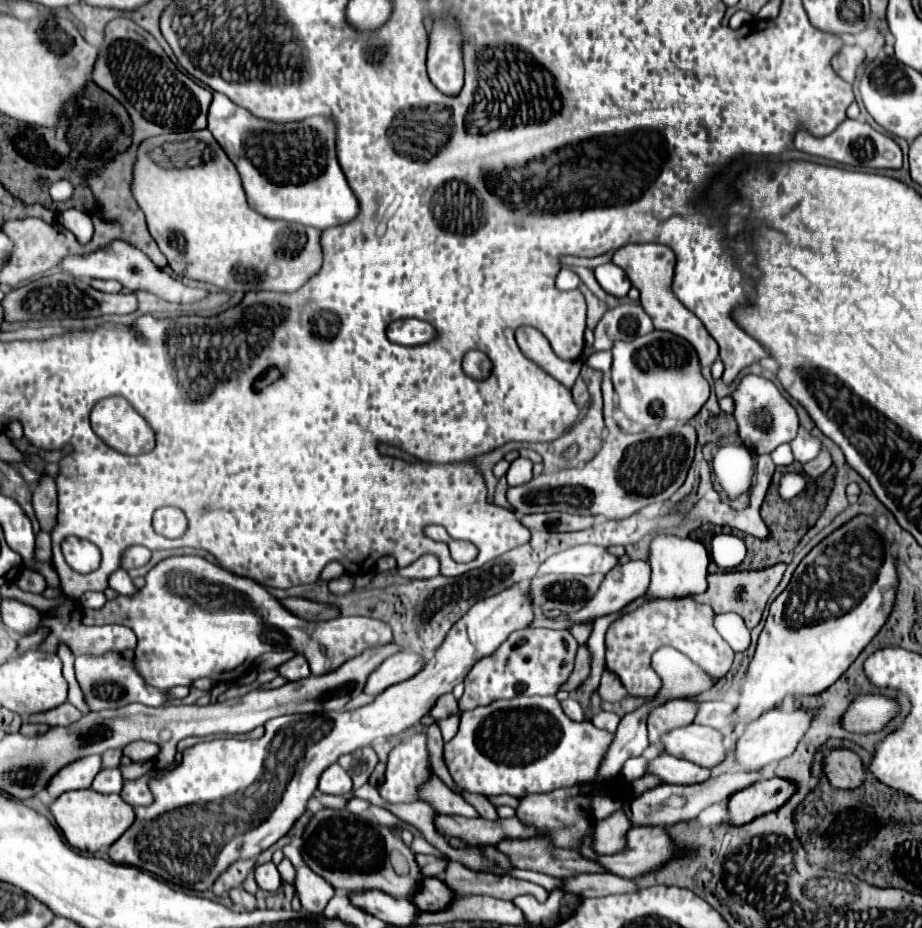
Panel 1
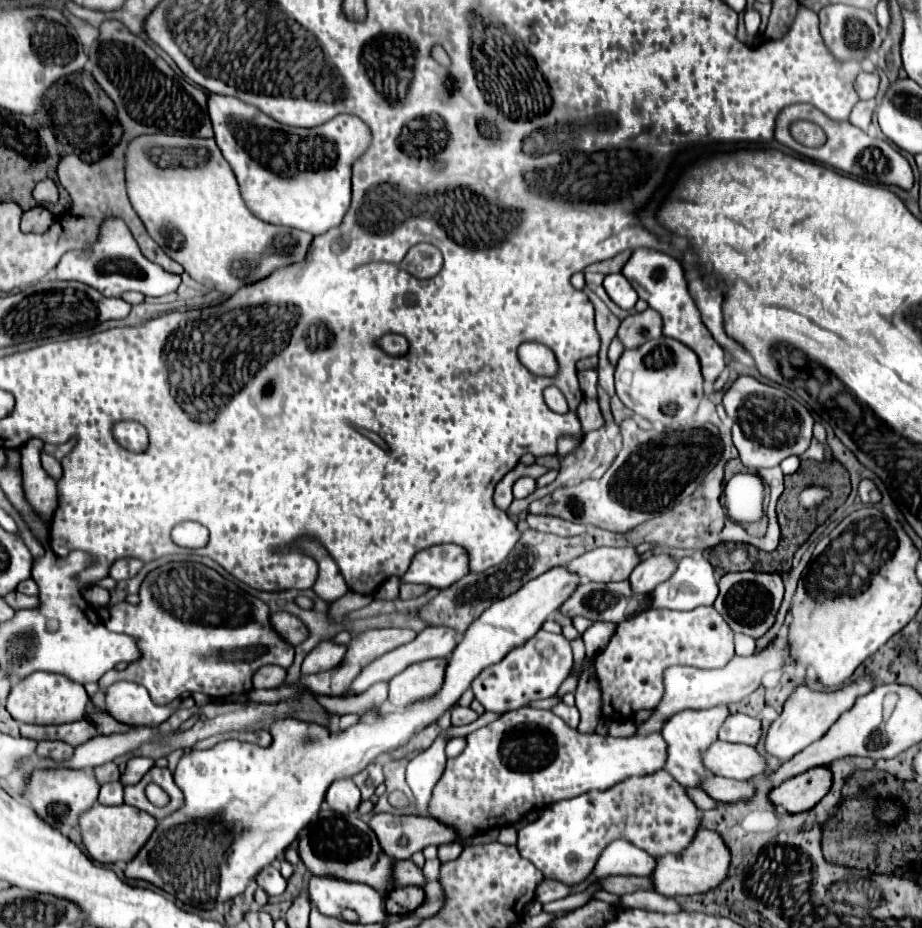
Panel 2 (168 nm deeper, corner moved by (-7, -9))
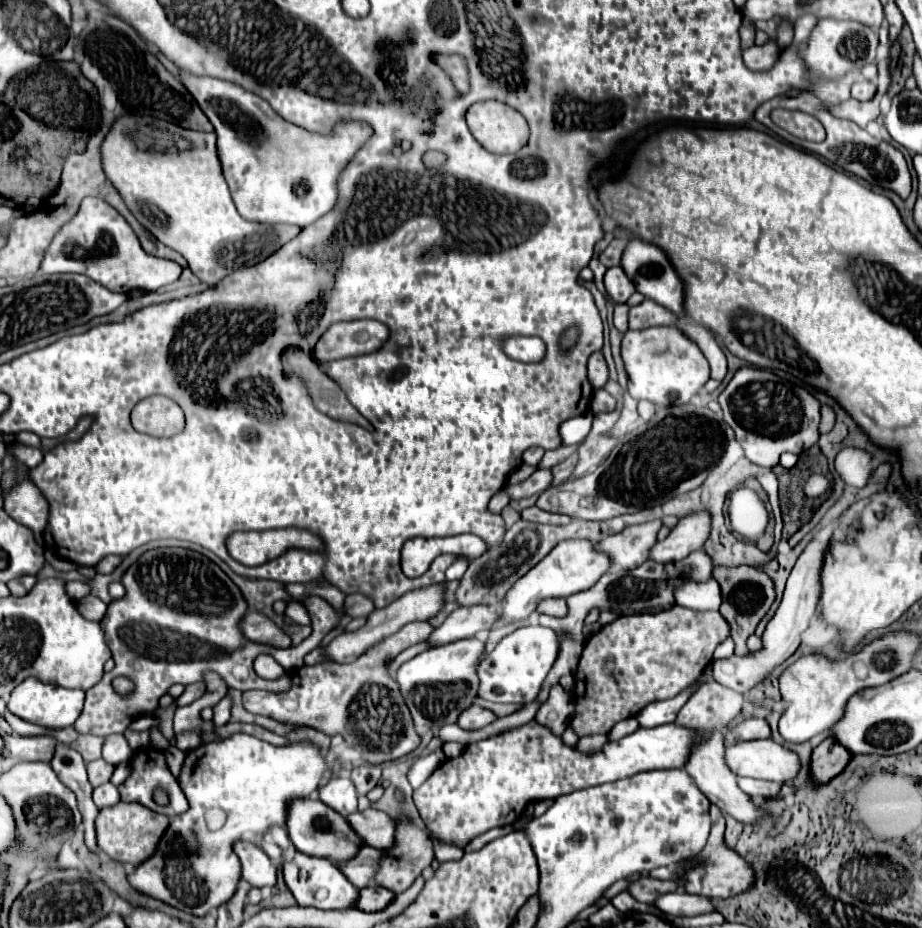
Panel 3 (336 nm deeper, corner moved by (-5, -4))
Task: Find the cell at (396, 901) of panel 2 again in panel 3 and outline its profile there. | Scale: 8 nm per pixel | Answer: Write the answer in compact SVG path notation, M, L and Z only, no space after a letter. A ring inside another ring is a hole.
M374 885L370 889L362 889L362 901L358 901L358 909L362 911L382 911L386 909L386 905L392 903L396 895L386 889L386 887L380 887L380 885Z

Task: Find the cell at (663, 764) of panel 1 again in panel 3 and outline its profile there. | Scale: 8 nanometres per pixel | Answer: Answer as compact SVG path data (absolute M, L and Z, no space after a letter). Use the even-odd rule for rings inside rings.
M738 777L738 787L744 793L750 793L752 799L764 799L770 795L776 795L780 791L780 783L774 781L762 781L762 779L746 779L746 777Z

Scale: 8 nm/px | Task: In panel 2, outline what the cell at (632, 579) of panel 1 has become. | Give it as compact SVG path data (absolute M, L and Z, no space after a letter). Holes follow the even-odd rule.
M666 552L652 554L650 558L642 560L630 574L630 584L634 592L642 592L642 594L652 592L660 582L668 580L676 572L676 562L678 558Z

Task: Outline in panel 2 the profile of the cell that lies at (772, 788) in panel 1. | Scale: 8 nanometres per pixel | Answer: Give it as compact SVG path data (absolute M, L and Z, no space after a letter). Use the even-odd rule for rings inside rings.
M816 766L804 774L786 780L770 792L772 804L784 806L788 812L804 812L814 808L832 786L832 770L828 766Z

